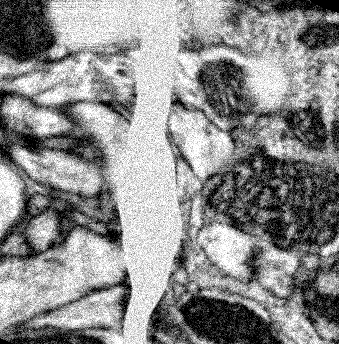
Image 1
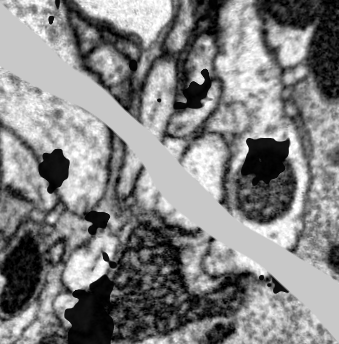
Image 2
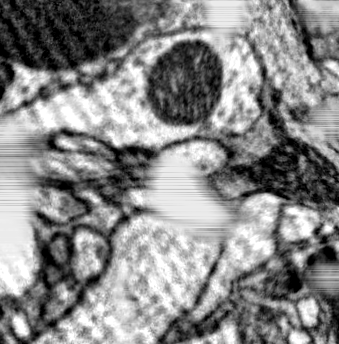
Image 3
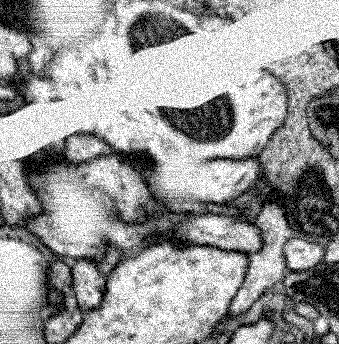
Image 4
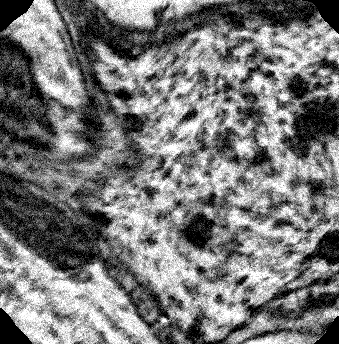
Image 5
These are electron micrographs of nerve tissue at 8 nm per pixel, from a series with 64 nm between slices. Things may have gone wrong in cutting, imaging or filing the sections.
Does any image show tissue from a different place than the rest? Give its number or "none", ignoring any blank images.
5

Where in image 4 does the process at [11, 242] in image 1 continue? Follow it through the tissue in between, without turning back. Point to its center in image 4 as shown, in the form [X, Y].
[57, 331]

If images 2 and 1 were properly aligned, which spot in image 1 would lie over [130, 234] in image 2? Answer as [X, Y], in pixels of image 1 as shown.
[221, 212]

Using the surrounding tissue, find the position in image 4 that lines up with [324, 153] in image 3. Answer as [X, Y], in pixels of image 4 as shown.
[332, 169]

